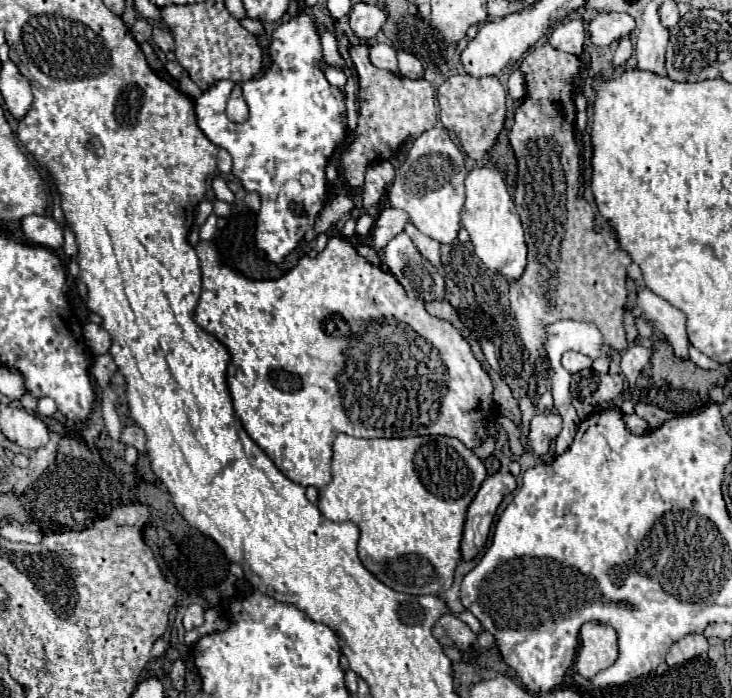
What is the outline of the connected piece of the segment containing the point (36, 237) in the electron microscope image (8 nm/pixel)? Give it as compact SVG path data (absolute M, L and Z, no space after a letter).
M38 214L26 216L22 220L22 230L24 230L24 236L32 244L38 244L38 246L44 246L44 248L56 250L64 242L60 224L50 216L38 216Z

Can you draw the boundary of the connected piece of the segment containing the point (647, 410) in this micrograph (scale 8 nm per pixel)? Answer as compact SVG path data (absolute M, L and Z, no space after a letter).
M636 404L636 414L638 414L640 418L644 418L644 420L650 424L650 428L656 428L656 426L660 426L660 424L666 422L666 412L660 410L658 406Z

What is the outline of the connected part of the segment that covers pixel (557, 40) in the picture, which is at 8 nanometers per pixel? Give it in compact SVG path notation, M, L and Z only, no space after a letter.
M582 18L560 23L551 34L549 43L562 52L570 54L582 54L586 40L586 26Z

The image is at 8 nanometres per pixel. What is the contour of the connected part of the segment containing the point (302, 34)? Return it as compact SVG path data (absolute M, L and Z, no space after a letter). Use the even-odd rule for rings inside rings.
M302 12L296 18L282 22L268 46L270 64L260 72L260 78L252 78L242 82L244 100L250 108L250 116L242 124L234 124L226 118L226 98L230 96L234 82L232 80L218 80L210 86L200 98L196 98L196 118L200 130L220 148L226 148L232 156L232 174L242 182L246 192L256 192L260 196L262 208L256 218L256 246L258 250L266 252L268 260L278 264L282 262L304 238L304 234L314 228L318 214L326 204L326 164L334 154L336 146L342 144L346 134L346 106L344 94L336 86L328 84L322 72L322 42L318 36L316 20L312 14ZM290 202L296 202L304 208L304 216L294 216L288 208Z

